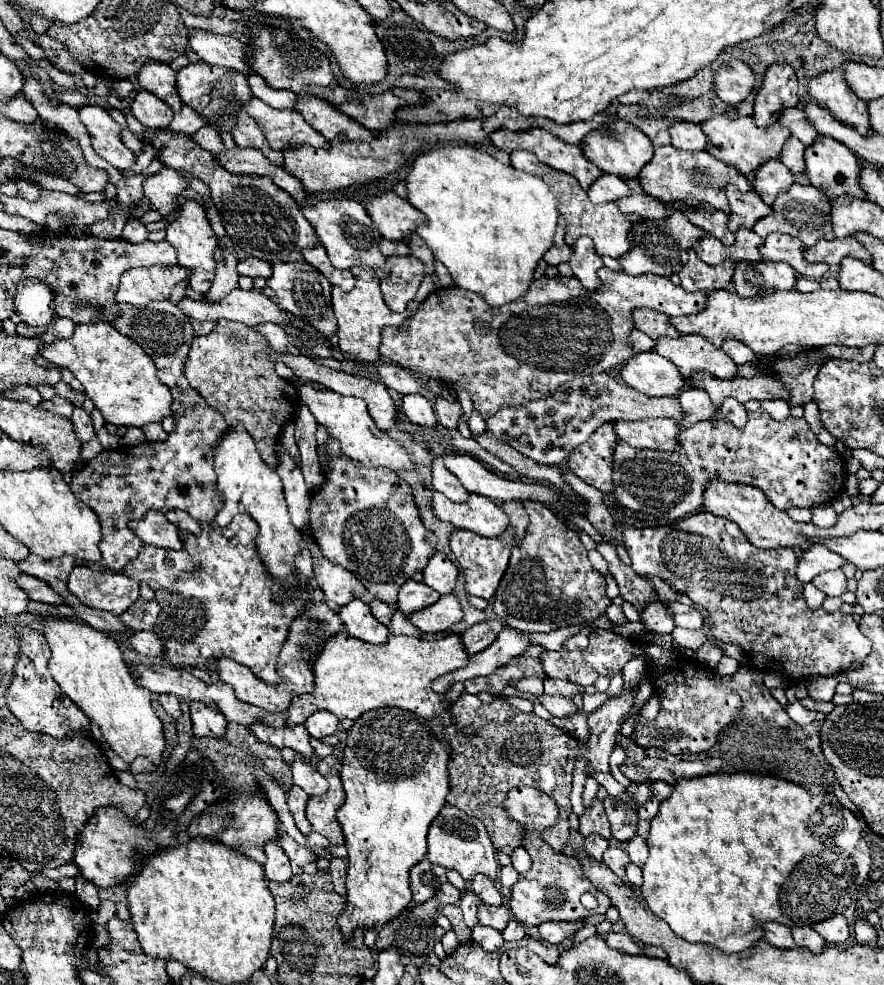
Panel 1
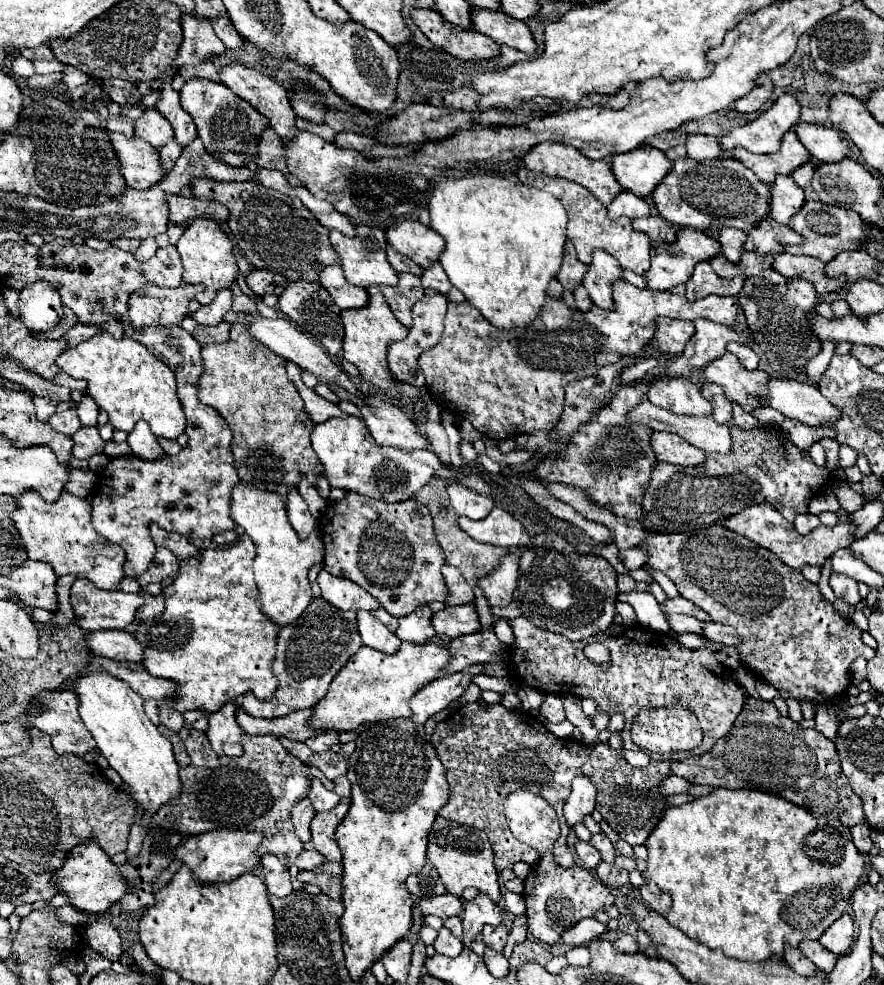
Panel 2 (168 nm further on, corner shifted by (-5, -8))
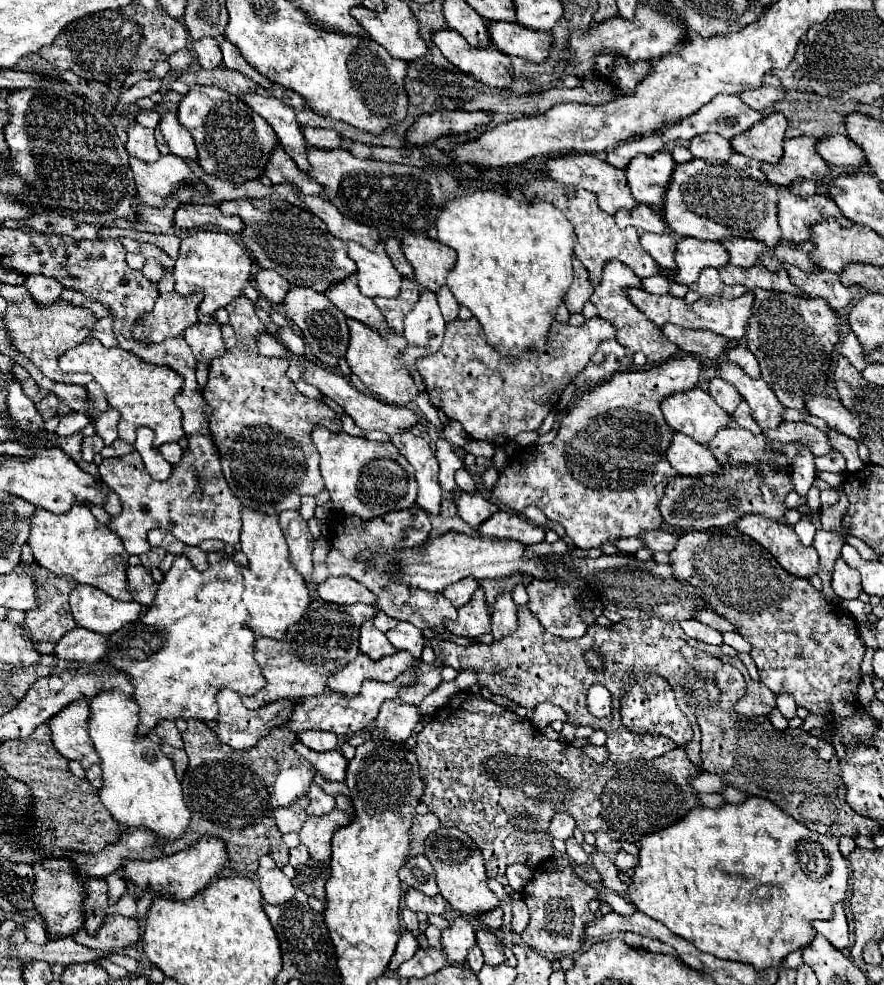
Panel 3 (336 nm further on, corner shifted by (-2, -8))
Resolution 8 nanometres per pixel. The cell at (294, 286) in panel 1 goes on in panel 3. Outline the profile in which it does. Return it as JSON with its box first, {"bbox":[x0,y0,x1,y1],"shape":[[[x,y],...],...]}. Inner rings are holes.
{"bbox":[283,286,349,368],"shape":[[[291,286],[289,294],[285,296],[283,310],[301,330],[301,334],[309,346],[309,356],[313,356],[313,360],[317,360],[323,366],[337,368],[339,360],[345,358],[345,352],[349,346],[347,316],[325,294],[319,294],[309,288],[297,288],[297,286]]]}

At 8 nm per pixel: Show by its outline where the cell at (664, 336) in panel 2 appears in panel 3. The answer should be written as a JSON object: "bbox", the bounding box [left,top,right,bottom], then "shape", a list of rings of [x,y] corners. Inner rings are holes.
{"bbox":[663,324,731,360],"shape":[[[673,324],[663,326],[663,334],[675,342],[683,352],[695,354],[703,360],[717,360],[729,346],[731,342],[727,338],[721,338],[717,334],[709,334],[705,330],[685,330],[677,328]]]}

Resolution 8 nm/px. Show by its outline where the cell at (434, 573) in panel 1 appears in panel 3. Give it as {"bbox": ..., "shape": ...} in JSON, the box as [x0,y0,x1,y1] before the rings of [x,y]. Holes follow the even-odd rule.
{"bbox":[443,578,479,608],"shape":[[[463,578],[461,582],[455,582],[453,586],[447,586],[443,590],[443,596],[455,606],[455,608],[461,608],[465,602],[469,602],[469,598],[473,596],[475,588],[479,588],[477,580],[475,578]]]}

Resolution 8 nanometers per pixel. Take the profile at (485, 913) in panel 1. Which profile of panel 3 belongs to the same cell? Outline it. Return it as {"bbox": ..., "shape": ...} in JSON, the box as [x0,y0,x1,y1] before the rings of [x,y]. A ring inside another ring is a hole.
{"bbox":[475,928,503,966],"shape":[[[479,928],[475,936],[477,936],[477,944],[485,956],[485,964],[489,964],[489,966],[503,964],[503,944],[499,942],[497,934],[487,928]]]}

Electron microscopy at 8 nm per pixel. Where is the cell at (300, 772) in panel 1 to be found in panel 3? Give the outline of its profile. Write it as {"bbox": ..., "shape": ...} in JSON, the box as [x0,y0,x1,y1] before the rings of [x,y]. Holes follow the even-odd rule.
{"bbox":[305,784,335,816],"shape":[[[317,784],[309,786],[307,796],[309,796],[309,806],[305,808],[305,812],[309,816],[323,816],[323,814],[329,814],[335,808],[333,796],[327,796]]]}

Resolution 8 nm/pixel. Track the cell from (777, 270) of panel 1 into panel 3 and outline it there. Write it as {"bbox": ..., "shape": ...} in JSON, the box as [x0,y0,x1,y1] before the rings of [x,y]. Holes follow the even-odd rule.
{"bbox":[747,290,839,414],"shape":[[[753,290],[755,304],[753,304],[753,318],[747,326],[747,348],[755,354],[761,378],[769,384],[769,388],[777,394],[779,402],[785,408],[799,410],[801,414],[807,414],[807,400],[811,396],[831,396],[831,360],[835,346],[839,342],[839,318],[833,308],[829,308],[827,302],[821,302],[821,298],[799,298],[793,294],[777,294],[771,290]]]}

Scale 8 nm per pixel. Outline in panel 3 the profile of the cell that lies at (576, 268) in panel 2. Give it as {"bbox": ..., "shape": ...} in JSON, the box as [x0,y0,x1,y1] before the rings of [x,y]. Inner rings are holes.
{"bbox":[565,258,593,314],"shape":[[[573,258],[573,270],[575,270],[575,276],[573,276],[573,284],[565,296],[565,306],[571,314],[575,312],[583,312],[583,306],[585,302],[591,298],[593,294],[593,286],[589,284],[589,278],[587,278],[587,270],[585,266]]]}

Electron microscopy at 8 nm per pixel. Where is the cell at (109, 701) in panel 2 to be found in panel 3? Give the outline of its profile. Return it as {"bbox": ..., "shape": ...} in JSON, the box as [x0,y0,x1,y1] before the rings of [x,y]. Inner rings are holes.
{"bbox":[89,692,191,842],"shape":[[[113,692],[91,698],[89,734],[101,756],[103,788],[99,790],[99,798],[111,816],[119,824],[151,830],[161,842],[183,838],[191,812],[183,802],[181,784],[161,748],[147,736],[137,736],[137,704],[131,696]]]}

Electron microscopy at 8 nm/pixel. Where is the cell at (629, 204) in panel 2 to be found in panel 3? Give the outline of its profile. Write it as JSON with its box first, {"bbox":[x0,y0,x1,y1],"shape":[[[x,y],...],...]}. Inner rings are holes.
{"bbox":[615,204,667,234],"shape":[[[639,204],[637,210],[619,210],[615,214],[615,220],[617,220],[619,228],[635,226],[637,230],[653,232],[653,234],[665,234],[665,230],[667,230],[663,216],[645,204]]]}

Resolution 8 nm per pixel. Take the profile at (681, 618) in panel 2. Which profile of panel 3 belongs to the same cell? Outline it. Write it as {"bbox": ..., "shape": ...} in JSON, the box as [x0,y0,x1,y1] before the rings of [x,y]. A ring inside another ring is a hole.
{"bbox":[681,620,723,646],"shape":[[[685,620],[685,622],[681,622],[681,628],[689,638],[695,638],[695,640],[701,640],[701,642],[707,642],[707,644],[717,644],[717,646],[723,644],[721,632],[705,626],[697,620]]]}

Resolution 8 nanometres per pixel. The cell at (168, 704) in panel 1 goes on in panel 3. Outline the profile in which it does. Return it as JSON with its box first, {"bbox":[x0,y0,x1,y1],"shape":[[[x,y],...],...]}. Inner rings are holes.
{"bbox":[155,722,183,748],"shape":[[[159,722],[155,732],[163,744],[169,744],[173,748],[183,748],[183,740],[181,740],[179,730],[175,728],[175,722]]]}

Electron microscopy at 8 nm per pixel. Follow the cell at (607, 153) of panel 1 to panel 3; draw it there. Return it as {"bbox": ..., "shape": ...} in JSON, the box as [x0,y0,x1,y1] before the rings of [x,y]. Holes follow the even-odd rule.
{"bbox":[625,150,677,208],"shape":[[[659,150],[651,156],[639,154],[625,168],[627,184],[631,188],[633,198],[639,204],[647,204],[651,208],[663,208],[665,192],[671,184],[671,176],[677,162],[673,160],[669,150]]]}

